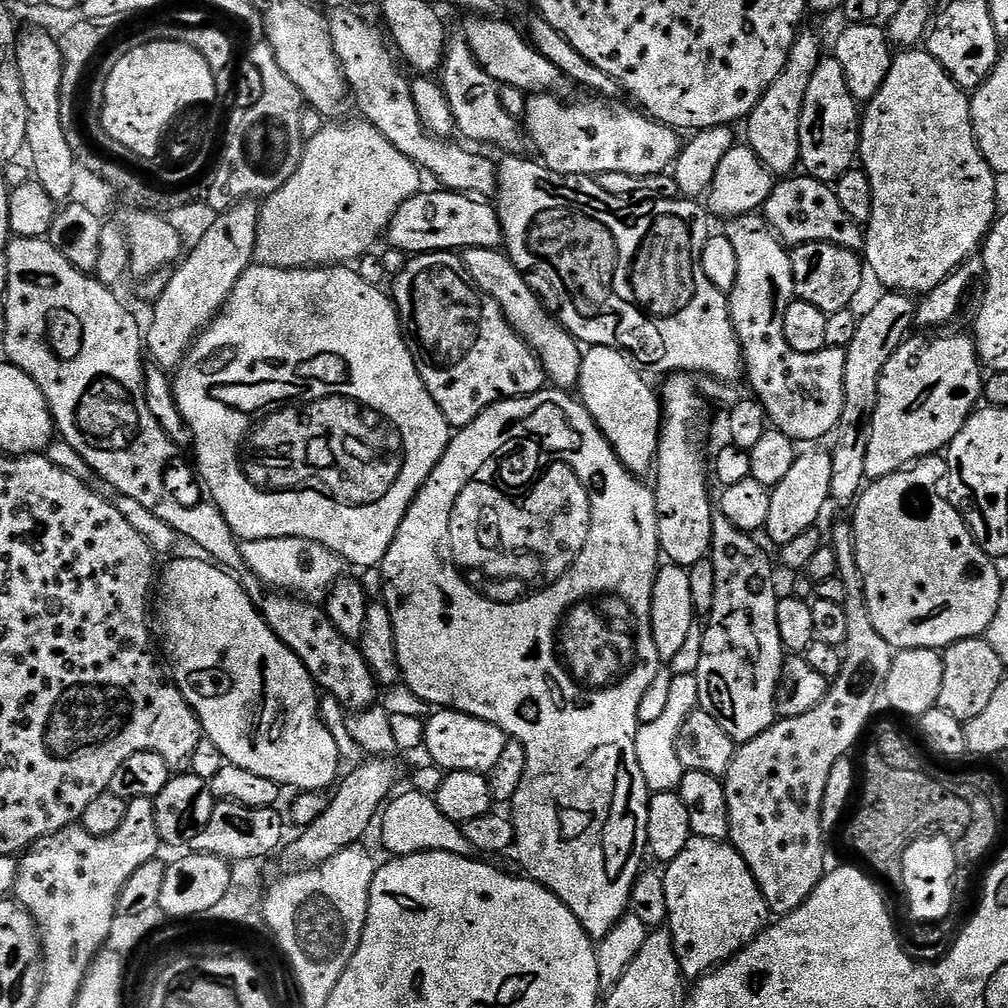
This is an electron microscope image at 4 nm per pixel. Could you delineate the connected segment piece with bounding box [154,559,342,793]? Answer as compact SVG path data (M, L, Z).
M207 559L175 560L158 580L154 624L160 627L176 689L200 720L203 735L222 750L231 767L251 770L297 793L331 789L341 775L342 749L319 716L318 685L306 666L272 632L237 577Z

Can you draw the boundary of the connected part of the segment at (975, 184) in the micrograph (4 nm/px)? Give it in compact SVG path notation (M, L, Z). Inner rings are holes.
M904 50L893 59L890 74L886 74L886 82L882 82L882 90L878 90L878 94L874 94L874 98L867 101L863 109L858 160L863 172L870 178L870 190L874 190L874 210L866 225L862 256L866 264L874 268L878 278L884 283L885 289L901 294L917 294L916 292L927 294L981 251L984 241L988 239L988 232L998 216L998 211L996 212L998 176L992 171L984 155L980 153L980 147L976 145L976 131L972 128L972 105L969 93L959 88L948 77L947 70L927 50Z

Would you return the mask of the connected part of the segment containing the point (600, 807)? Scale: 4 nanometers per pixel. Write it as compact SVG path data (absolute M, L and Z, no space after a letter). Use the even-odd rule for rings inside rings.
M548 386L548 387L545 387L545 389L544 389L544 391L543 391L543 392L535 392L535 393L534 393L534 394L533 394L533 396L518 396L518 397L516 397L516 399L515 399L515 400L500 400L500 401L498 401L498 402L497 402L497 403L496 403L496 404L492 404L492 405L490 405L490 407L488 407L488 409L487 409L487 410L486 410L486 411L485 411L485 412L483 412L483 413L482 413L482 414L478 414L478 418L474 418L474 422L473 422L473 423L472 423L472 424L468 424L468 425L467 425L467 426L465 426L465 427L464 427L464 428L461 428L461 429L459 429L459 431L457 431L457 432L456 432L456 433L455 433L455 435L453 435L453 437L452 437L452 439L451 439L451 440L449 440L449 441L448 441L448 449L447 449L447 450L445 450L445 451L444 451L444 453L443 453L443 454L442 454L442 458L441 458L441 459L440 459L440 461L439 461L439 462L438 462L438 466L434 466L434 470L433 470L433 471L432 471L432 473L431 473L431 474L430 474L430 478L426 478L426 482L425 482L425 483L424 483L424 485L422 485L422 487L420 487L420 489L419 489L419 490L418 490L418 491L417 491L417 492L416 492L416 496L415 496L415 497L414 497L414 498L413 498L413 500L412 500L412 505L411 505L411 506L410 506L410 507L408 507L408 509L407 509L407 510L406 510L406 514L405 514L405 515L404 515L404 517L403 517L403 518L402 518L402 526L398 526L398 534L397 534L397 535L396 535L396 537L395 537L395 538L394 538L394 542L390 542L390 550L386 550L386 554L385 554L385 555L384 555L384 562L383 562L383 565L382 565L382 569L383 569L383 573L384 573L384 583L385 583L385 585L386 585L386 587L385 587L385 589L384 589L384 591L383 591L383 595L382 595L382 600L383 600L383 603L384 603L384 604L386 604L386 605L387 605L387 607L388 607L388 610L389 610L389 612L390 612L390 618L391 618L391 619L392 619L392 622L393 622L393 626L394 626L394 642L395 642L395 643L396 643L396 644L397 644L397 658L398 658L398 666L399 666L399 667L400 667L400 674L401 674L401 677L402 677L402 684L405 684L405 686L406 686L406 687L408 687L408 688L409 688L409 690L410 690L410 691L412 691L412 692L413 692L413 694L414 694L414 695L416 695L416 696L417 696L417 698L418 698L418 699L420 699L420 700L425 700L425 702L426 702L426 703L428 703L428 704L433 704L433 705L432 705L432 706L431 706L431 707L432 707L432 708L433 708L433 709L436 709L436 710L451 710L451 711L453 711L453 712L465 712L465 713L466 713L466 714L470 714L470 715L471 715L471 716L473 716L473 717L474 717L474 718L478 718L478 719L479 719L479 720L485 720L485 721L486 721L486 722L490 722L490 723L491 723L491 724L493 724L493 725L494 725L494 726L498 726L498 727L499 727L499 728L500 728L500 729L501 729L501 730L502 730L502 731L503 731L503 732L505 732L505 734L506 734L506 735L507 735L507 736L508 736L508 737L509 737L509 738L511 738L511 739L513 739L513 740L517 740L517 742L518 742L518 743L520 743L520 744L521 744L521 745L522 745L522 746L523 746L523 748L524 748L524 753L525 753L525 754L526 754L526 766L525 766L525 767L524 767L524 773L523 773L523 774L522 774L522 778L521 778L521 779L520 779L520 785L519 785L519 786L518 786L518 794L514 794L514 798L513 798L513 799L512 799L512 800L511 800L511 801L510 801L510 809L511 809L511 808L512 808L512 812L511 812L511 811L510 811L510 819L511 819L511 821L512 821L512 828L513 828L513 830L515 830L515 832L516 832L516 839L515 839L515 841L514 841L514 853L515 853L515 852L516 852L516 856L517 856L517 858L518 858L518 859L520 859L520 864L521 864L521 866L522 866L522 867L524 867L524 868L525 868L525 870L526 870L526 871L528 871L528 872L525 872L525 873L527 873L527 875L528 875L528 876L529 876L529 877L531 877L531 879L534 879L534 880L536 880L536 881L538 881L538 882L539 882L539 884L542 884L542 885L544 885L544 887L545 887L545 888L548 888L548 889L550 889L550 890L551 890L551 892L553 892L553 893L554 893L554 895L555 895L555 896L557 896L557 897L558 897L558 898L559 898L559 899L560 899L560 900L561 900L561 901L562 901L562 902L563 902L563 903L564 903L564 905L566 905L566 907L568 907L568 909L569 909L569 910L570 910L570 911L571 911L571 912L572 912L572 913L573 913L573 914L574 914L574 918L578 918L578 922L582 922L582 926L583 926L583 927L584 927L584 929L586 929L586 931L588 931L588 934L589 934L589 936L591 936L591 937L592 937L592 939L593 939L593 941L596 941L596 942L599 942L599 941L600 941L600 939L601 939L601 938L603 938L603 936L605 936L605 935L606 935L606 934L610 934L610 930L611 930L611 929L612 929L612 927L614 927L614 926L615 926L615 924L616 924L616 923L618 923L618 922L619 922L619 921L620 921L620 919L622 919L622 918L623 918L623 916L624 916L624 915L625 915L625 914L626 914L626 913L627 913L627 912L628 912L628 911L629 911L629 908L630 908L630 905L631 905L631 902L632 902L632 887L634 887L634 885L636 885L636 881L637 881L637 880L639 880L639 879L640 879L640 877L641 877L641 875L642 875L642 869L640 869L640 867L642 867L642 866L643 866L643 864L644 864L644 856L645 856L645 860L646 860L646 853L647 853L647 852L648 852L648 835L647 835L647 834L646 834L646 818L647 818L647 817L648 817L648 801L649 801L649 799L650 799L650 793L649 793L649 790L648 790L648 787L647 787L647 786L646 786L646 778L642 778L642 769L640 769L640 767L639 767L639 766L638 766L638 754L637 754L637 753L636 753L636 729L637 729L637 728L639 728L639 727L640 727L640 725L641 725L641 723L642 723L642 717L640 717L640 707L642 707L642 706L643 706L643 704L644 704L644 695L646 695L646 694L647 694L647 692L648 692L648 691L650 691L650 690L651 690L651 688L652 688L652 683L654 683L654 682L655 682L655 680L656 680L656 675L658 675L658 674L659 674L659 672L660 672L660 669L662 669L662 663L661 663L661 660L660 660L660 658L659 658L659 652L658 652L658 646L656 646L656 645L655 645L655 642L654 642L654 630L652 630L652 629L651 629L651 594L652 594L652 593L654 593L654 584L655 584L655 580L656 580L656 574L657 574L657 572L658 572L658 571L659 571L659 569L660 569L660 568L661 568L661 567L662 567L662 553L661 553L661 551L660 551L660 539L659 539L659 538L658 538L658 510L657 510L657 509L656 509L656 494L655 494L655 491L653 491L653 489L652 489L652 488L651 488L651 487L649 487L649 485L648 485L648 488L647 488L647 486L646 486L646 485L644 485L644 484L643 484L643 482L642 482L642 481L644 481L644 480L643 480L643 479L640 479L640 478L637 478L637 477L636 477L636 476L635 476L635 475L633 475L633 474L632 474L632 473L631 473L631 472L628 472L628 470L627 470L627 468L626 468L626 466L624 466L624 465L623 465L623 464L622 464L622 462L621 462L621 461L620 461L620 460L619 460L619 459L618 459L618 458L617 458L617 457L616 457L616 454L615 454L615 452L614 452L614 450L613 450L613 449L612 449L612 448L611 448L611 444L610 444L610 442L608 442L608 441L607 441L607 438L605 438L605 437L604 437L604 436L603 436L603 434L602 434L602 433L601 433L601 432L600 432L600 430L599 430L599 426L597 426L597 425L596 425L596 424L595 424L595 422L594 422L594 421L593 421L593 420L592 420L592 418L591 418L591 415L590 415L590 413L589 413L589 412L588 412L588 411L587 411L587 409L585 409L585 408L584 408L584 405L583 405L583 404L582 404L582 403L581 403L581 401L580 401L580 400L579 400L579 399L577 399L577 397L576 397L576 396L575 396L575 395L573 395L573 397L572 397L572 395L573 395L573 393L572 393L572 392L571 392L571 391L568 391L568 390L561 390L561 389L559 389L559 388L557 388L557 387L555 387L555 386Z

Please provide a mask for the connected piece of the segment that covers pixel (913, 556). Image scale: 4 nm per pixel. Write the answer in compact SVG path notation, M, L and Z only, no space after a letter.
M943 455L926 456L923 460L916 461L915 464L889 476L883 476L881 480L873 480L860 493L855 505L856 513L850 517L850 523L854 530L854 546L858 554L858 570L862 574L864 583L864 597L866 606L870 610L870 622L874 622L878 634L890 642L894 650L905 648L932 648L943 650L952 644L957 644L963 640L975 640L983 637L987 633L990 622L994 622L994 614L998 614L998 602L1000 601L1000 572L996 569L997 561L991 556L987 556L976 544L968 523L960 517L959 510L948 499L942 491L948 474L948 462Z

